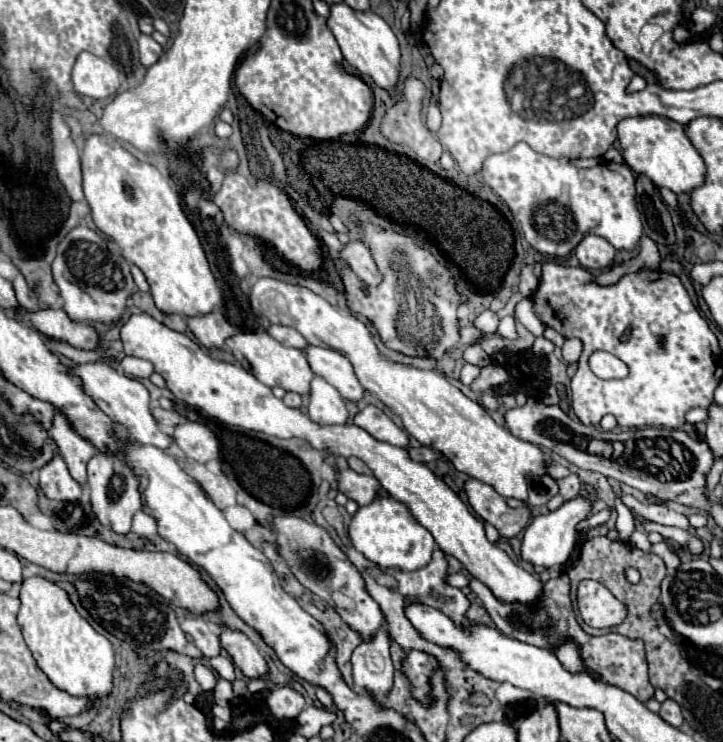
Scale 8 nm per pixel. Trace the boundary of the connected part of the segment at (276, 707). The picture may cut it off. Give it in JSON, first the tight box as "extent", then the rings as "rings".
{"extent":[266,687,304,719],"rings":[[[280,687],[280,689],[274,689],[268,699],[266,699],[266,705],[270,709],[270,713],[276,717],[276,719],[296,719],[300,715],[300,711],[304,709],[304,697],[292,689],[292,687]]]}

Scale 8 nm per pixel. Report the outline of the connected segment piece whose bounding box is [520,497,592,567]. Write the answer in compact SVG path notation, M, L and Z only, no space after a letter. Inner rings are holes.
M578 497L578 499L566 501L556 511L534 517L530 521L530 525L526 527L524 537L522 537L522 547L520 547L522 561L526 561L530 565L536 565L536 567L554 567L554 565L566 563L574 545L576 545L576 523L588 517L590 505L592 505L592 501L588 501L584 497Z

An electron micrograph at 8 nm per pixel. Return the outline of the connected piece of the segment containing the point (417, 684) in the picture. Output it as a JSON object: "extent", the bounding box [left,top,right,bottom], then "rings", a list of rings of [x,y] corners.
{"extent":[404,651,438,705],"rings":[[[410,651],[404,659],[404,673],[412,685],[412,695],[430,705],[430,689],[428,689],[428,675],[438,667],[438,661],[432,655],[422,651]]]}

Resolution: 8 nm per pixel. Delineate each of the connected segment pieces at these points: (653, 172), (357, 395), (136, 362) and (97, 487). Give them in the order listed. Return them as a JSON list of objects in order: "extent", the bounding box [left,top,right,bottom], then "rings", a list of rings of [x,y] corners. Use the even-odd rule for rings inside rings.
[{"extent":[618,115,706,195],"rings":[[[658,115],[630,117],[620,121],[618,139],[620,139],[622,155],[628,167],[636,173],[646,175],[656,187],[668,187],[672,193],[682,195],[682,193],[694,191],[704,183],[706,165],[700,153],[694,149],[694,145],[686,137],[686,131],[680,123],[658,117]]]},{"extent":[306,347,364,403],"rings":[[[308,347],[306,359],[312,371],[324,377],[332,387],[336,387],[342,399],[358,403],[364,397],[364,387],[356,379],[352,363],[334,349],[328,347]]]},{"extent":[120,357,154,379],"rings":[[[124,357],[120,361],[120,367],[124,369],[126,375],[136,377],[136,379],[148,379],[154,373],[154,367],[146,359],[136,359],[136,357]]]},{"extent":[88,453,142,535],"rings":[[[98,453],[88,461],[88,487],[90,487],[92,511],[96,519],[116,533],[122,533],[122,535],[130,533],[132,517],[142,509],[138,479],[134,477],[132,469],[118,455]]]}]

